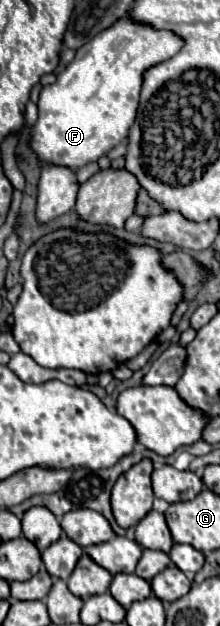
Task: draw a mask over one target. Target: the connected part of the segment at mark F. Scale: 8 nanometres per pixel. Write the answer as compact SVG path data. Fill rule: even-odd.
M120 18L120 22L112 26L112 30L104 30L104 34L92 38L88 46L82 46L76 52L74 60L64 68L64 72L58 74L56 84L44 86L40 92L38 120L30 128L30 150L38 156L38 162L78 170L84 164L96 162L98 158L106 156L126 138L130 126L134 124L144 70L172 58L180 48L182 42L180 38L176 38L176 34L166 30L152 30L150 26L140 26L130 18Z

